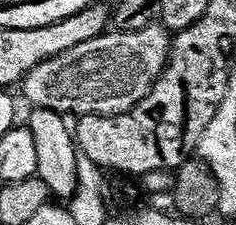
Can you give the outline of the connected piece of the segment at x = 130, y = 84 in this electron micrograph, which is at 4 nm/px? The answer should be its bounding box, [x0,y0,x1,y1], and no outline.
[20,24,172,118]

